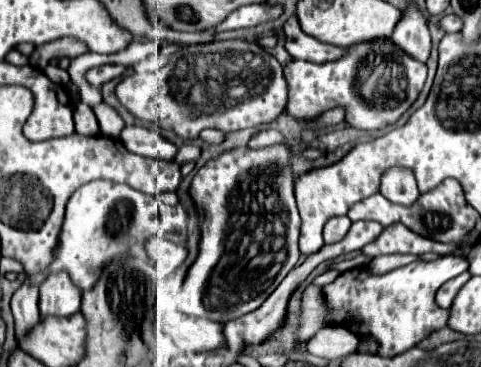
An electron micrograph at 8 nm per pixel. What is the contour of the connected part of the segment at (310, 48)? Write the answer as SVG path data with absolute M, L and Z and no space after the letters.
M291 16L285 22L283 32L287 36L285 48L295 60L307 60L313 64L327 64L327 62L335 62L347 54L347 48L331 48L329 44L323 44L311 36L303 34L303 30L299 28L297 16Z

